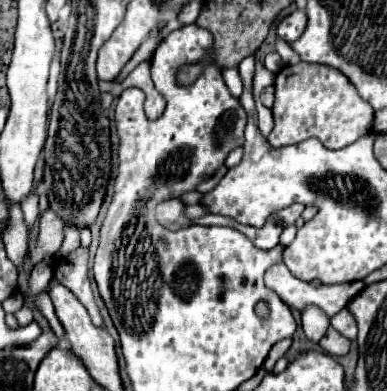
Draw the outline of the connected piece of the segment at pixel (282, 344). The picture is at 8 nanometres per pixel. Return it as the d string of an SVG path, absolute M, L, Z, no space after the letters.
M282 339L282 341L278 341L272 349L270 349L270 353L268 353L268 357L266 357L266 361L264 361L264 367L270 371L272 367L274 367L274 363L286 353L286 349L290 347L290 339Z

